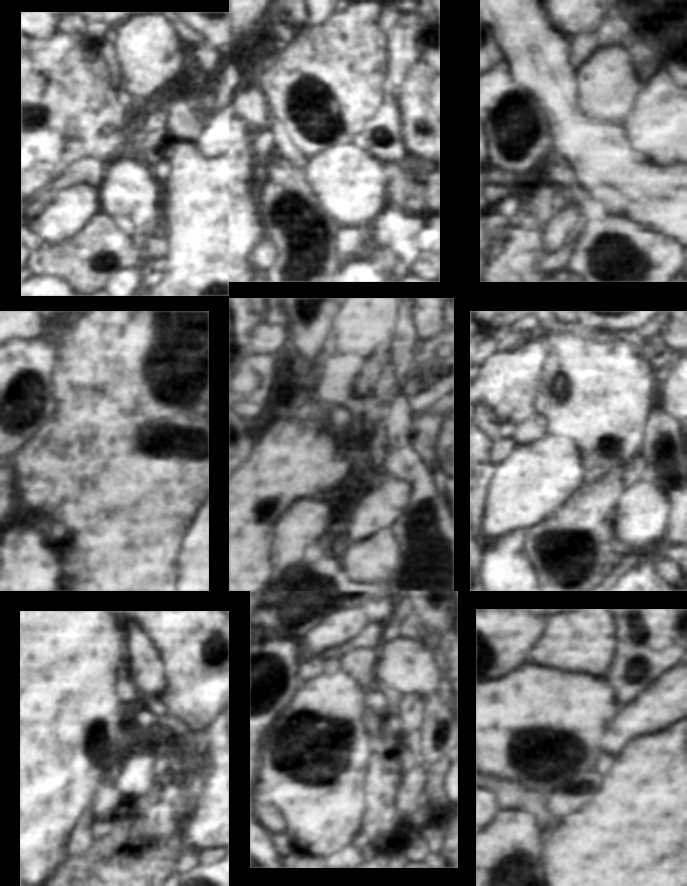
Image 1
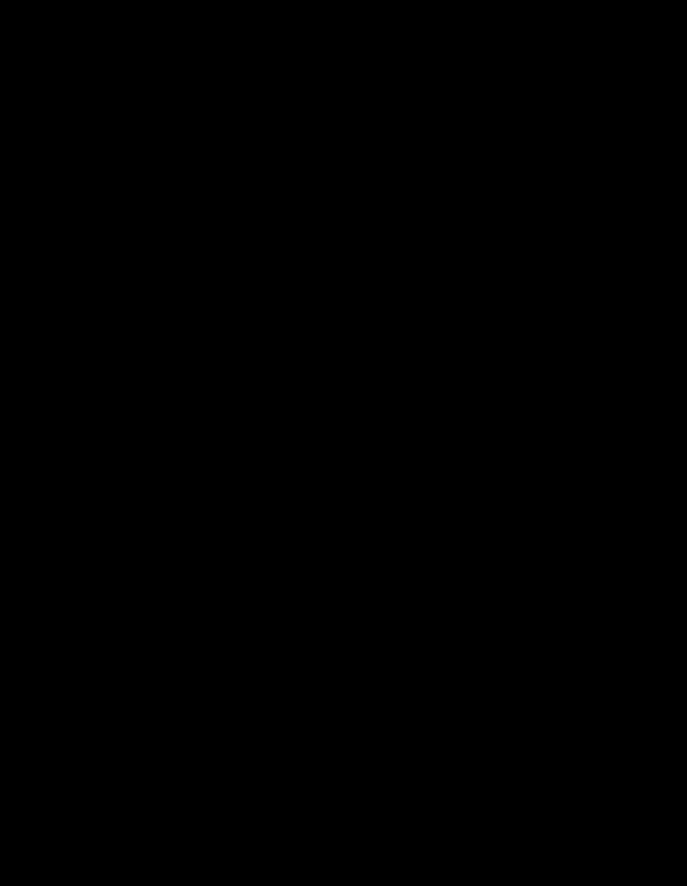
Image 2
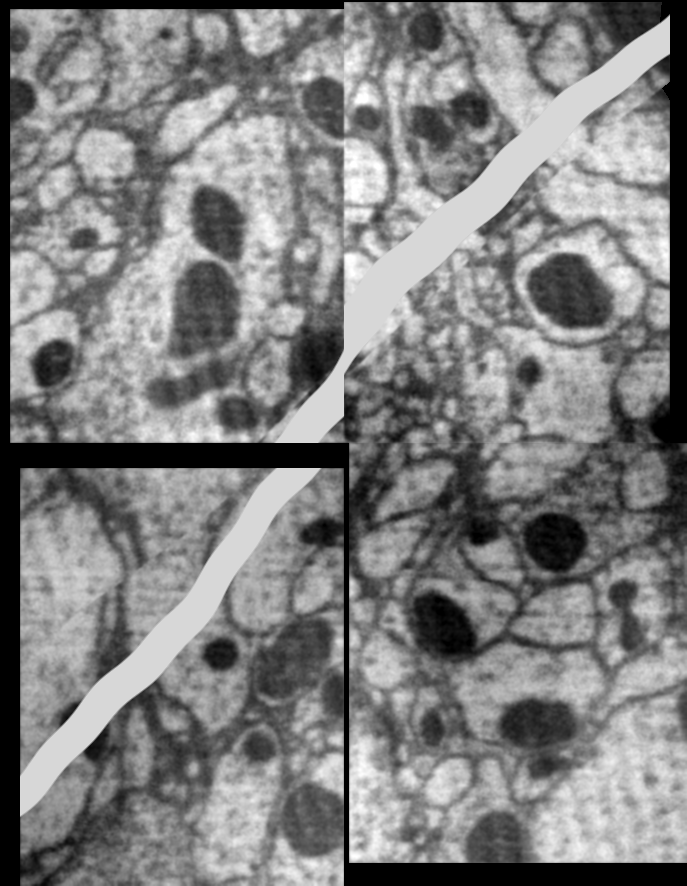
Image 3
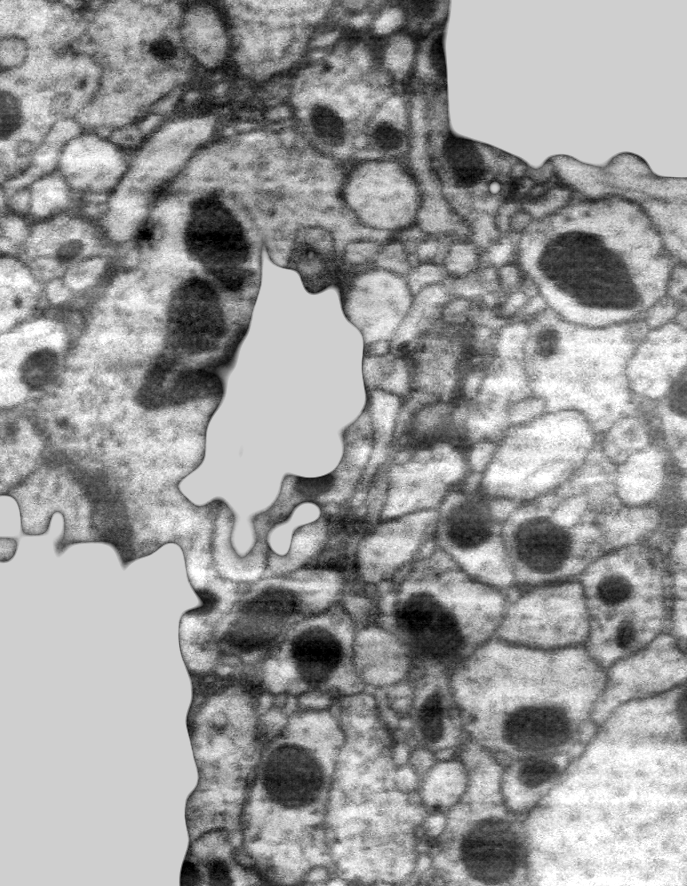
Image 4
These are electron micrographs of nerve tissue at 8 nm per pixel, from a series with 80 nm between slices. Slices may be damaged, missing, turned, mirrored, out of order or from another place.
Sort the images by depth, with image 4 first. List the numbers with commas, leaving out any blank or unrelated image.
4, 3, 1

